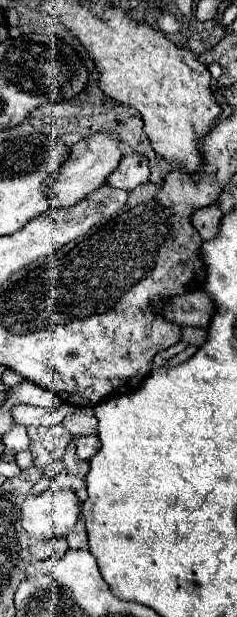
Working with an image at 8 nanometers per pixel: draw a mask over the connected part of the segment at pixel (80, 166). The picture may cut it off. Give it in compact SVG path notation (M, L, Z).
M108 132L94 134L74 144L70 148L70 156L66 164L62 164L62 168L58 168L58 176L50 180L50 196L58 196L58 208L74 206L78 200L82 200L86 194L94 192L106 182L108 174L118 166L120 158L122 158L122 152L118 150L118 140L114 134L108 134Z

